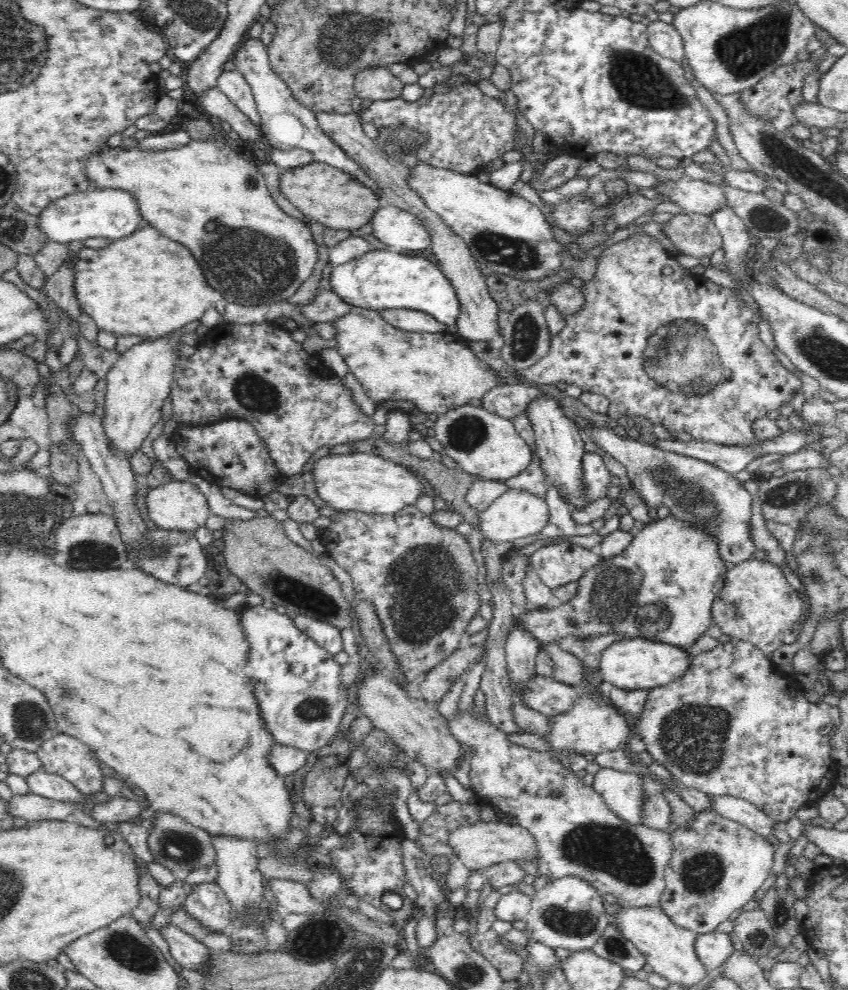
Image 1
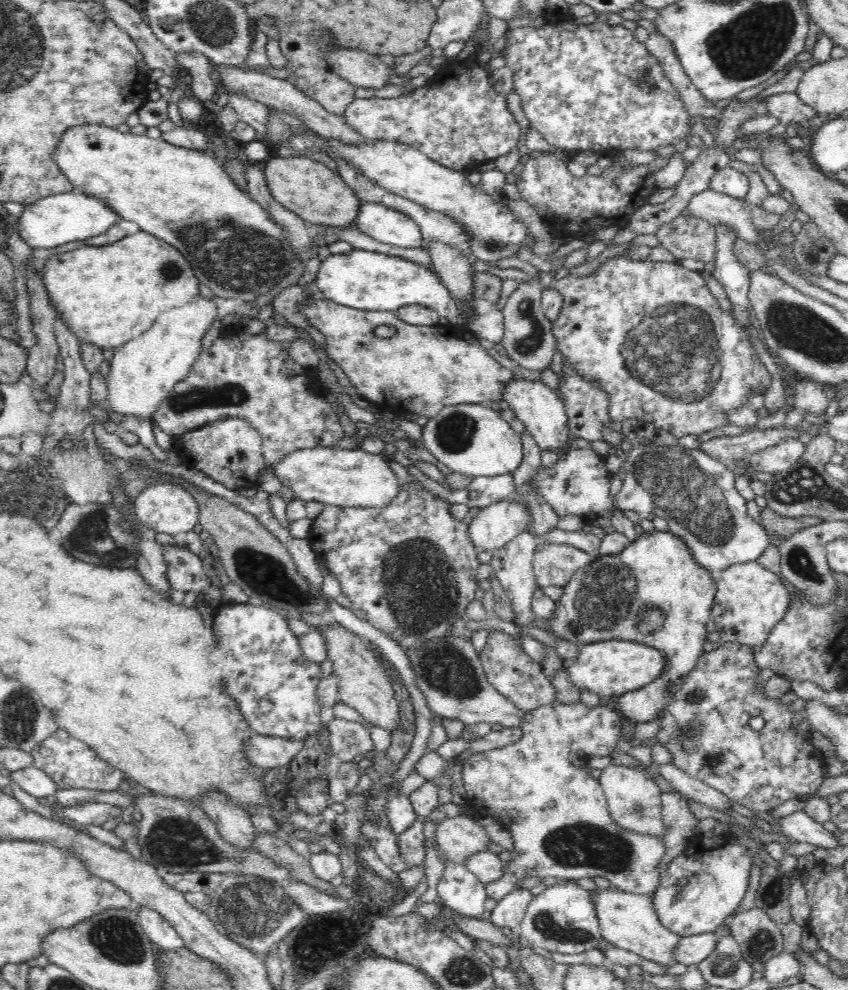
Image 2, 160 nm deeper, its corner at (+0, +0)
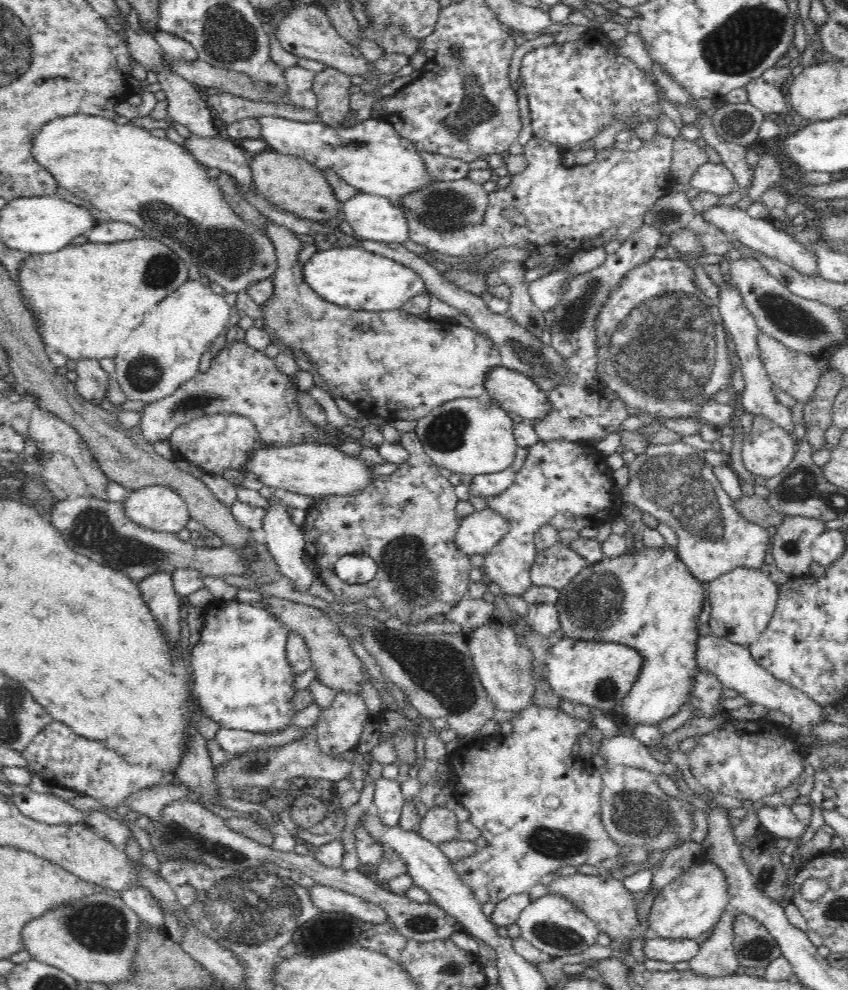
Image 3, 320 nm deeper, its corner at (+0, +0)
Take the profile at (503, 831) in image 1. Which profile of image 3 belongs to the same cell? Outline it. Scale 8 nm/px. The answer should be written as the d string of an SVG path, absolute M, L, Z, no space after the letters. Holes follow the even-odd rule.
M435 805L427 810L419 823L419 832L430 842L440 846L442 843L449 843L454 839L462 838L458 831L456 815L446 807Z

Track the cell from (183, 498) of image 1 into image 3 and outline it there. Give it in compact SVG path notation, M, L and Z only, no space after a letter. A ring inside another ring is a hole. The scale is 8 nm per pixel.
M166 486L132 490L123 505L132 522L158 532L180 532L191 518L185 500Z

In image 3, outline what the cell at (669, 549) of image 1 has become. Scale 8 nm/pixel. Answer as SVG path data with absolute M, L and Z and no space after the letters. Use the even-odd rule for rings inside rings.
M665 545L658 550L644 548L616 558L604 557L596 564L587 565L561 590L555 602L562 636L581 641L614 642L629 646L642 655L644 664L640 678L619 703L624 715L635 723L657 726L678 713L691 698L691 688L700 672L696 650L700 636L698 618L704 602L703 583L694 578L672 547Z

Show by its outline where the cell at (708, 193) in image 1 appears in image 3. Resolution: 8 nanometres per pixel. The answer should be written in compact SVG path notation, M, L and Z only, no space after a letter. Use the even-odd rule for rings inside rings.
M735 206L710 207L703 213L703 218L720 231L732 237L738 244L744 245L754 251L762 252L766 256L772 256L786 265L791 266L800 274L814 277L818 276L817 256L815 252L805 250L805 247L796 241L795 235L790 236L786 231L777 228L777 225L766 222L762 218L751 218L746 210L739 210Z

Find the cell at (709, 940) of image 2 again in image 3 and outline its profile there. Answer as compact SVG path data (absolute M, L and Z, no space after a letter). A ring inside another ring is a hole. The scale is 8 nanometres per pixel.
M654 936L644 942L642 950L647 959L675 964L694 958L699 951L699 946L694 939L664 939Z

